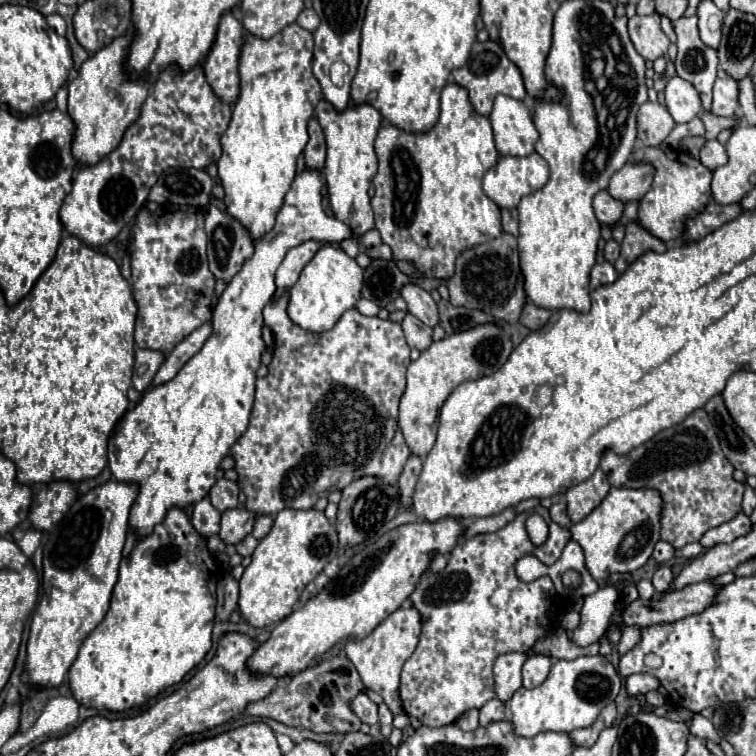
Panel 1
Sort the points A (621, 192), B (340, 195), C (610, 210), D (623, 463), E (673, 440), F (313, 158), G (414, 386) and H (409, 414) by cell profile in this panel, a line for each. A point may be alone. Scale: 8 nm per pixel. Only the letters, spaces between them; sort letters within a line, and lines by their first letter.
A
B
C
D E
F
G H

